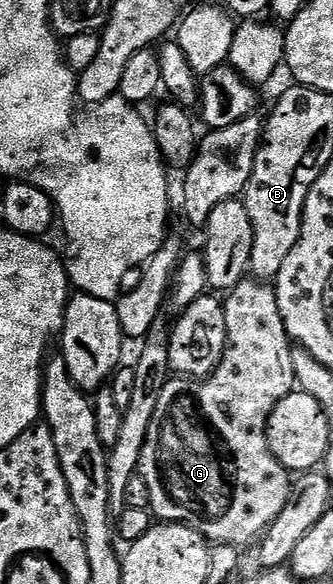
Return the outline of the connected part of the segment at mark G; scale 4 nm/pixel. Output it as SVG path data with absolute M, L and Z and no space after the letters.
M247 279L241 281L232 290L229 296L225 298L224 304L226 306L226 318L228 319L228 339L226 340L226 350L222 356L220 367L216 367L214 374L205 379L175 376L167 383L160 395L160 403L156 403L156 415L152 419L152 427L148 427L148 439L144 443L144 451L140 455L138 468L144 483L148 483L149 510L159 522L192 527L196 531L200 531L200 535L204 535L207 541L214 545L230 544L245 547L244 545L250 544L253 546L276 517L280 515L280 511L284 511L284 507L290 502L292 474L276 459L276 455L272 455L272 451L268 447L266 424L276 407L276 403L280 403L280 399L284 399L289 393L295 392L296 386L294 372L292 371L292 342L290 336L286 333L284 319L280 315L280 307L273 288L261 280Z

